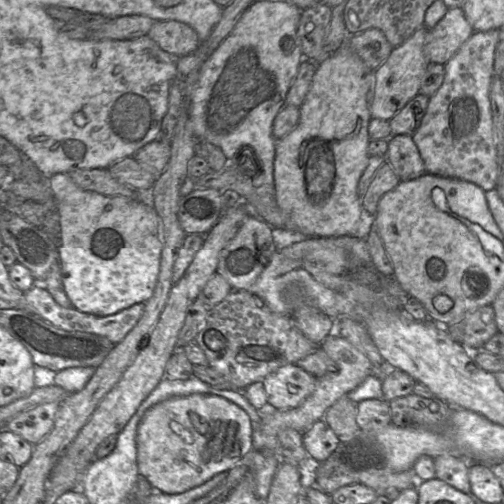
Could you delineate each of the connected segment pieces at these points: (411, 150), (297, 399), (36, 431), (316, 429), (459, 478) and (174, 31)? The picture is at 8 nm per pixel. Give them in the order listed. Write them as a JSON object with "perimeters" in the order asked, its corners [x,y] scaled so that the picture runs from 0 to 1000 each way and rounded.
{"perimeters":[[[[813,266],[772,272],[766,317],[796,359],[817,357],[847,343],[829,292]]],[[[589,722],[558,726],[520,754],[530,802],[552,813],[591,808],[623,776],[627,754]]],[[[95,800],[28,827],[12,853],[73,883],[105,851],[117,800]]],[[[641,831],[603,855],[599,879],[617,915],[629,921],[651,911],[677,887],[677,873]]],[[[895,903],[867,905],[859,913],[865,948],[919,978],[935,978],[929,915]]],[[[345,40],[306,44],[292,71],[345,115],[381,107],[397,91],[389,62],[375,50]]]]}

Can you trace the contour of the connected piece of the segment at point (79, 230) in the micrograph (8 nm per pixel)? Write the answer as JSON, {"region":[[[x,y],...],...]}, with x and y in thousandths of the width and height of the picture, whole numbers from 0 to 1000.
{"region":[[[115,343],[97,351],[99,373],[105,383],[119,440],[119,526],[123,532],[123,560],[129,581],[147,613],[188,627],[220,627],[274,601],[288,601],[304,583],[313,556],[323,494],[321,452],[313,427],[300,405],[274,395],[246,389],[210,389],[188,379],[153,369],[131,343]]]}

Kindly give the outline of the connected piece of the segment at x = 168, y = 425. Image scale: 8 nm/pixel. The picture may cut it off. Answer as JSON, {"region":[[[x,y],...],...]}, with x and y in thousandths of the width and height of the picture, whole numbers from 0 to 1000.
{"region":[[[389,780],[343,788],[286,819],[272,849],[270,885],[276,942],[323,980],[357,980],[474,921],[502,889],[500,839],[484,812],[438,786]]]}

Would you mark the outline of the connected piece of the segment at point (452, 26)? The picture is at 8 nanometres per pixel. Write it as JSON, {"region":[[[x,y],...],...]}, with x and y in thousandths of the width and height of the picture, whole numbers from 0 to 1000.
{"region":[[[917,14],[891,16],[881,34],[847,63],[841,85],[845,117],[851,125],[885,127],[938,65],[940,58],[927,42]]]}

